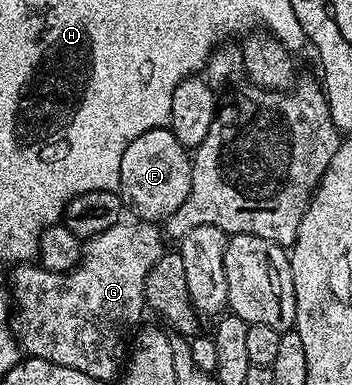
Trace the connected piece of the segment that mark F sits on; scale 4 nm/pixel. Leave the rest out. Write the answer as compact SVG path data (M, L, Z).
M163 126L150 132L142 132L130 144L126 144L126 152L122 152L122 168L120 169L120 189L125 207L137 218L147 222L163 223L190 196L192 187L192 160L190 150L180 144L170 129Z

